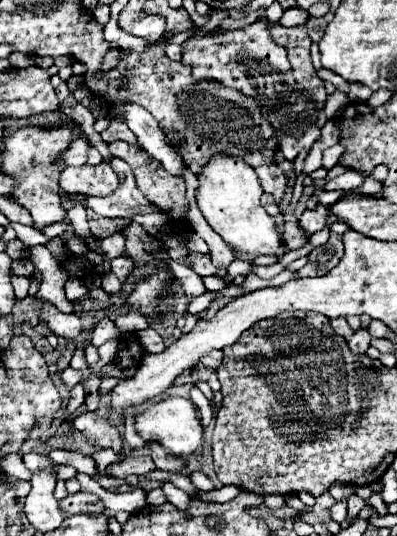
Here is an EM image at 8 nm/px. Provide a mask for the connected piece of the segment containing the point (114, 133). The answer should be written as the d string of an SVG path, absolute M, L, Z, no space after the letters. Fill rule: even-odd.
M109 118L109 128L101 132L101 138L109 144L109 142L115 142L115 140L123 140L127 144L133 144L137 146L137 140L135 140L135 134L131 134L131 130L127 128L127 124L123 122L123 118Z

